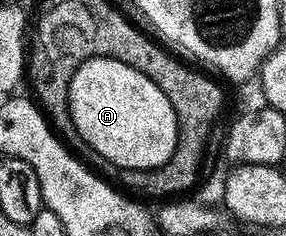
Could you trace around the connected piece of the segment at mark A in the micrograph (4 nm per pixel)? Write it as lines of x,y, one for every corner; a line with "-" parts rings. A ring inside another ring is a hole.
100,56
82,62
73,76
71,87
67,89
65,101
71,105
71,122
76,132
113,165
146,172
163,165
173,155
179,134
179,121
173,104
154,78
131,66
126,60

